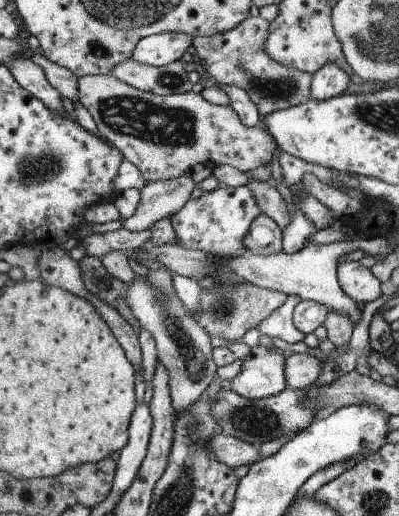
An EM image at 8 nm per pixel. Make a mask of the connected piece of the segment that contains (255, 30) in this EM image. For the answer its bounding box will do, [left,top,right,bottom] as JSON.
[191,16,313,131]

